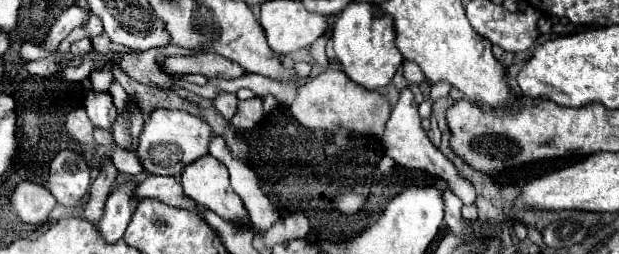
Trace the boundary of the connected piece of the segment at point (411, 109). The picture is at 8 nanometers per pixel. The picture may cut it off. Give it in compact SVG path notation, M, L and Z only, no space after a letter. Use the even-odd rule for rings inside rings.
M405 87L401 91L401 97L397 101L397 105L393 107L391 111L391 117L387 121L387 127L385 127L385 133L381 137L381 143L383 143L383 149L385 149L385 155L391 157L395 163L399 165L405 165L405 167L411 167L411 169L421 169L421 171L427 171L431 175L437 175L441 177L443 181L447 181L447 187L459 197L463 199L465 205L473 205L475 203L475 187L473 183L469 183L465 177L459 175L459 171L455 169L455 165L429 141L427 133L421 129L421 117L417 113L417 101L411 93L409 87Z

